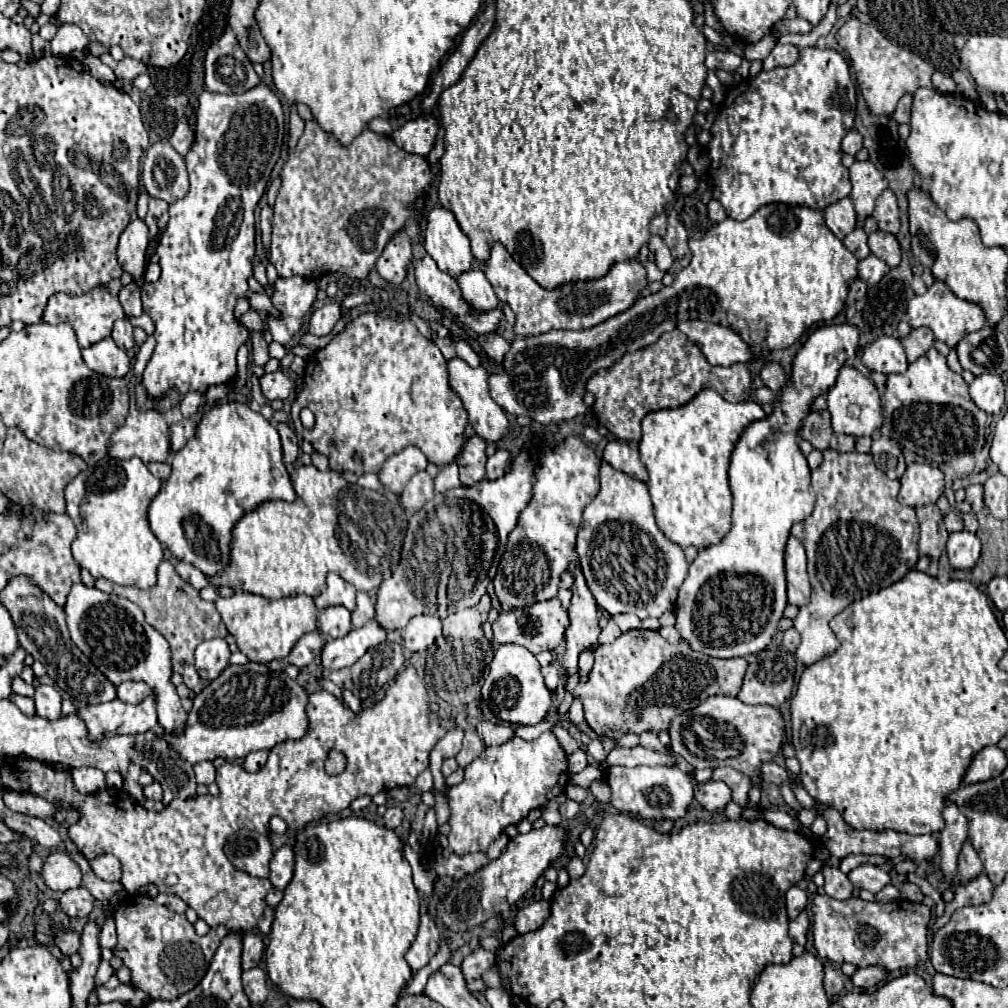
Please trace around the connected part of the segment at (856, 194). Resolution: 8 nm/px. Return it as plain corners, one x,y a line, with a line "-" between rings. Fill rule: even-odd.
855,161
849,167
853,191
851,199
855,203
855,211
859,217
869,217
875,209
875,199
887,187
885,175
871,161

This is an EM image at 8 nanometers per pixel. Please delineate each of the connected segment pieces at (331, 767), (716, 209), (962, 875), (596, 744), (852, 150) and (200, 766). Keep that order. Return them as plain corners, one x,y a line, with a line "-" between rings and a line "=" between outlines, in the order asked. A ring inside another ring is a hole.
331,751
329,753
329,759
325,763
325,769
329,775
339,775
343,769
345,769
345,757
337,751
=
711,199
707,207
709,207
709,217
711,217
713,221
723,221
723,219
727,217
727,213
725,213
723,205
721,205
717,199
=
965,841
963,843
963,851
959,855
959,873
957,873
957,879
959,879
959,883
973,881
973,877
977,877
981,873
983,873
983,863
981,863
977,851
973,849
973,845
969,841
=
593,739
589,745
587,745
587,753
595,759
595,765
599,767
599,769
607,769
607,765
605,765
605,757
607,757
607,753
605,753
605,749
603,749
603,745
601,745
601,741
599,739
=
851,129
845,137
843,137
843,143
841,143
841,149
843,149
843,153
849,153
849,155
855,155
859,149
863,147
863,137
855,131
855,129
=
201,761
195,765
195,775
197,775
197,783
201,785
211,785
215,781
215,767
211,761

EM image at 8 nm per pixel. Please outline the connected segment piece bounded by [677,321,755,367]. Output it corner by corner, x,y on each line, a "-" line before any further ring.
683,321
677,327
701,347
711,365
729,367
733,363
747,363
755,359
741,335
729,327
705,321

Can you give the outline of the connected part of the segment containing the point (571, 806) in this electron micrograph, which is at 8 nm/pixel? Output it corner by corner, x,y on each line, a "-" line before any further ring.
567,799
565,803
559,805
559,815
561,815
561,819
573,819
573,817
577,815
577,811
579,811
579,803
575,803
575,801
571,801
571,799

